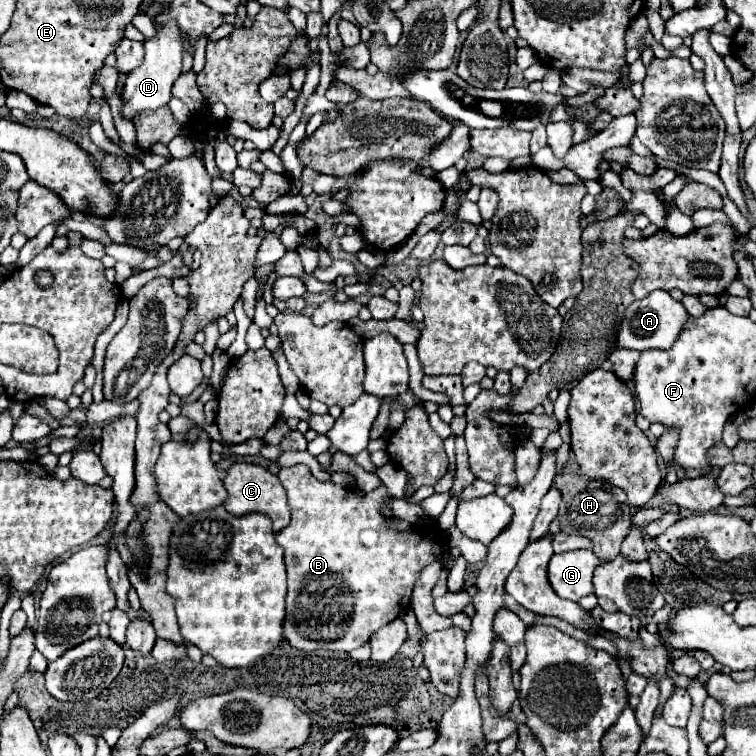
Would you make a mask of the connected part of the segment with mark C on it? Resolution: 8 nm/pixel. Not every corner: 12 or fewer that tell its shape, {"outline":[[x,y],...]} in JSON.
{"outline":[[232,464],[224,508],[262,512],[274,532],[290,524],[286,490],[256,464]]}

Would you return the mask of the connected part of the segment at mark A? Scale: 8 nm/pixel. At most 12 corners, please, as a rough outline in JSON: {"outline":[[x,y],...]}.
{"outline":[[656,290],[634,300],[616,346],[668,350],[686,308]]}

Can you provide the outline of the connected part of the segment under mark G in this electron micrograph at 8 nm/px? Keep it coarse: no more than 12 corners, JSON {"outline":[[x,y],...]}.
{"outline":[[592,550],[554,554],[548,582],[578,602],[594,592]]}

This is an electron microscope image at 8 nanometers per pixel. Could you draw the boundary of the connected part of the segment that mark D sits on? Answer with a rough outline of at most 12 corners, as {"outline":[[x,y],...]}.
{"outline":[[176,20],[156,26],[122,88],[132,120],[172,98],[182,72]]}

